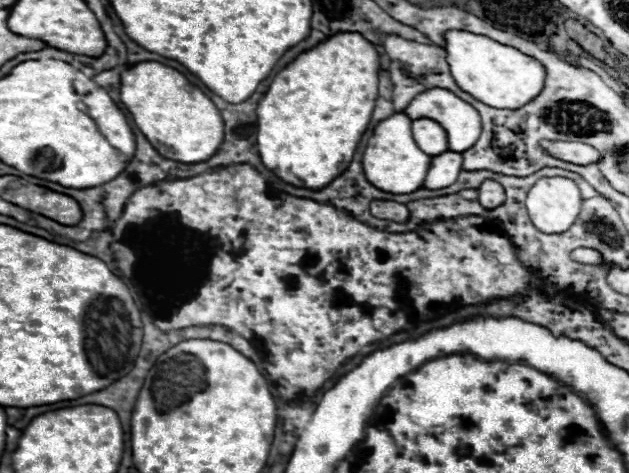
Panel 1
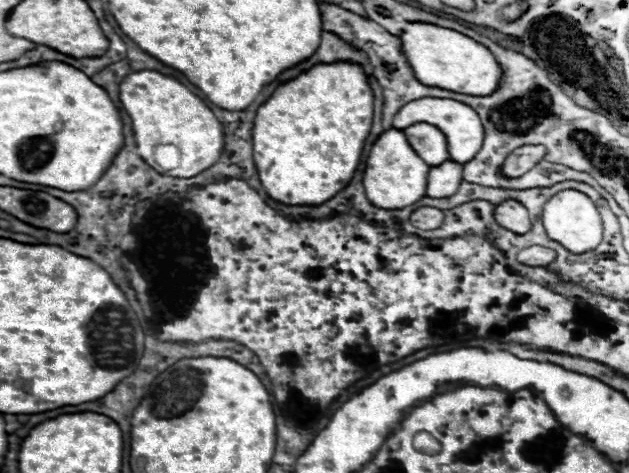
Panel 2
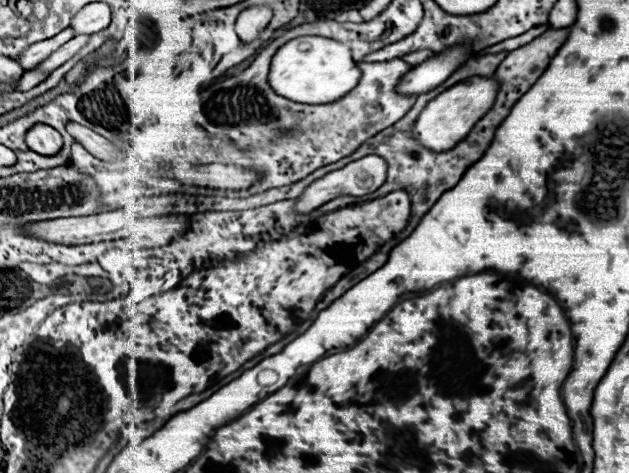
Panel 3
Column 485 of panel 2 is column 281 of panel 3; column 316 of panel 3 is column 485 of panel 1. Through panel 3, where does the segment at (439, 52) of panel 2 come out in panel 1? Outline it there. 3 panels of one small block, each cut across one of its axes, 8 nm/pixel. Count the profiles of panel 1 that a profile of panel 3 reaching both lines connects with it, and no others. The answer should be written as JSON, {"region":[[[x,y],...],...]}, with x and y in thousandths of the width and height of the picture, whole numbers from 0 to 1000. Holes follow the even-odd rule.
{"region":[[[738,63],[709,68],[709,110],[709,127],[715,131],[715,148],[725,178],[731,178],[731,186],[738,186],[744,199],[757,203],[763,216],[782,228],[830,228],[833,220],[849,211],[865,186],[868,144],[855,127],[830,114],[814,97],[801,97],[776,76]]]}

